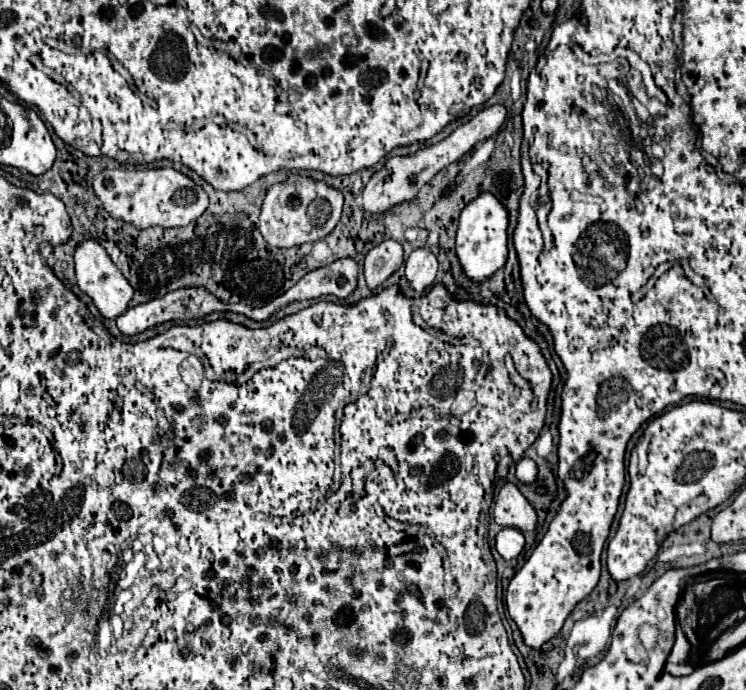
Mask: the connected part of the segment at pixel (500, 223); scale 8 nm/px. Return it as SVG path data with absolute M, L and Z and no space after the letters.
M481 192L475 200L471 200L463 208L457 230L457 256L465 274L471 280L485 280L505 264L507 240L509 240L507 228L509 228L509 210L491 192Z

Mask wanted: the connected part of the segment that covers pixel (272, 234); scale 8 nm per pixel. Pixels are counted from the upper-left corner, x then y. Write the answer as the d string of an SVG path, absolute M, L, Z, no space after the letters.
M291 172L289 178L281 184L273 184L263 200L259 230L267 244L277 248L293 248L305 242L315 242L327 236L341 218L343 194L339 188L327 184L325 180L313 180Z

